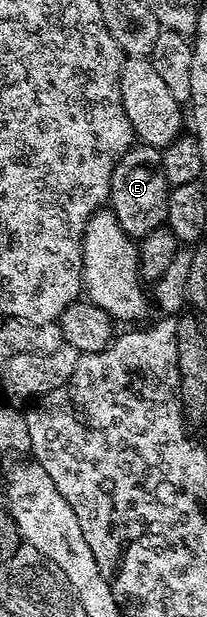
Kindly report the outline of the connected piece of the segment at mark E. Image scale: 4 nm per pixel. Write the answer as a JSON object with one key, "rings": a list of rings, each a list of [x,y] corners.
{"rings":[[[136,144],[115,165],[113,177],[110,178],[108,202],[127,235],[142,237],[164,226],[167,222],[169,195],[170,186],[163,171],[162,152],[158,148]]]}

